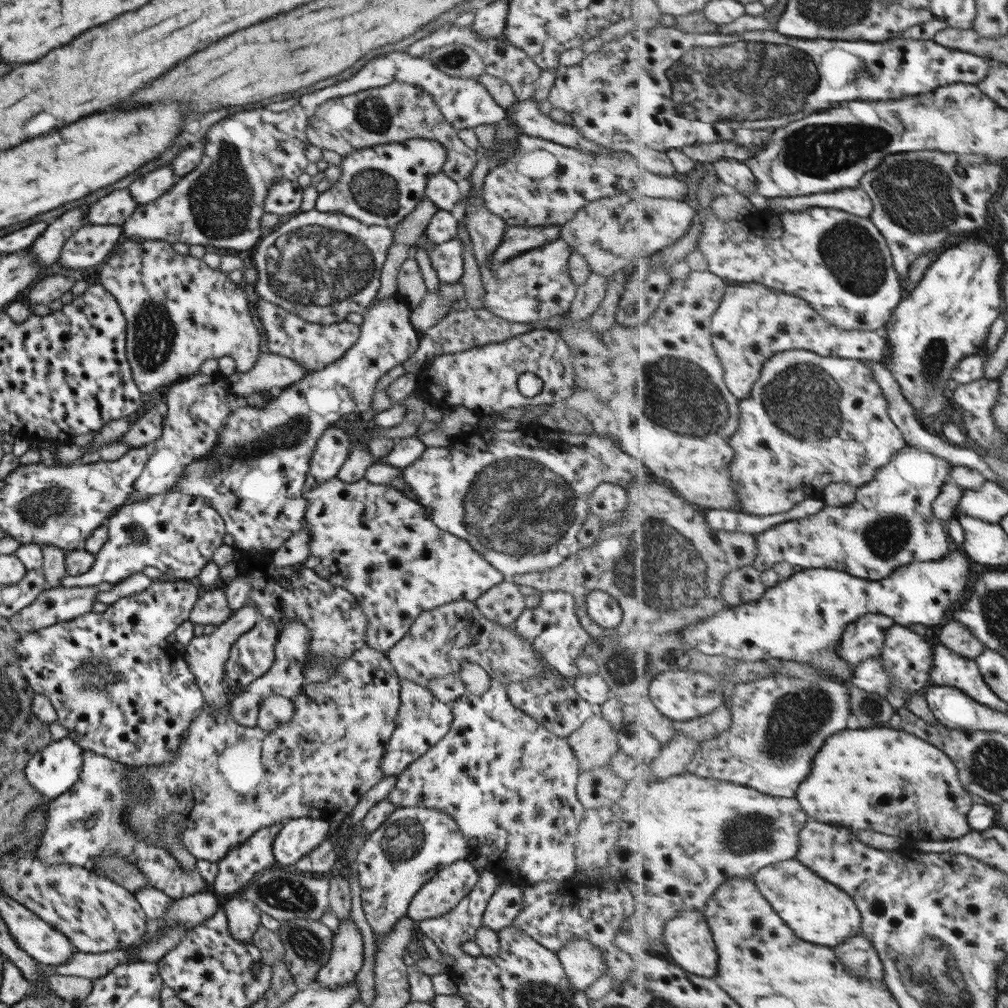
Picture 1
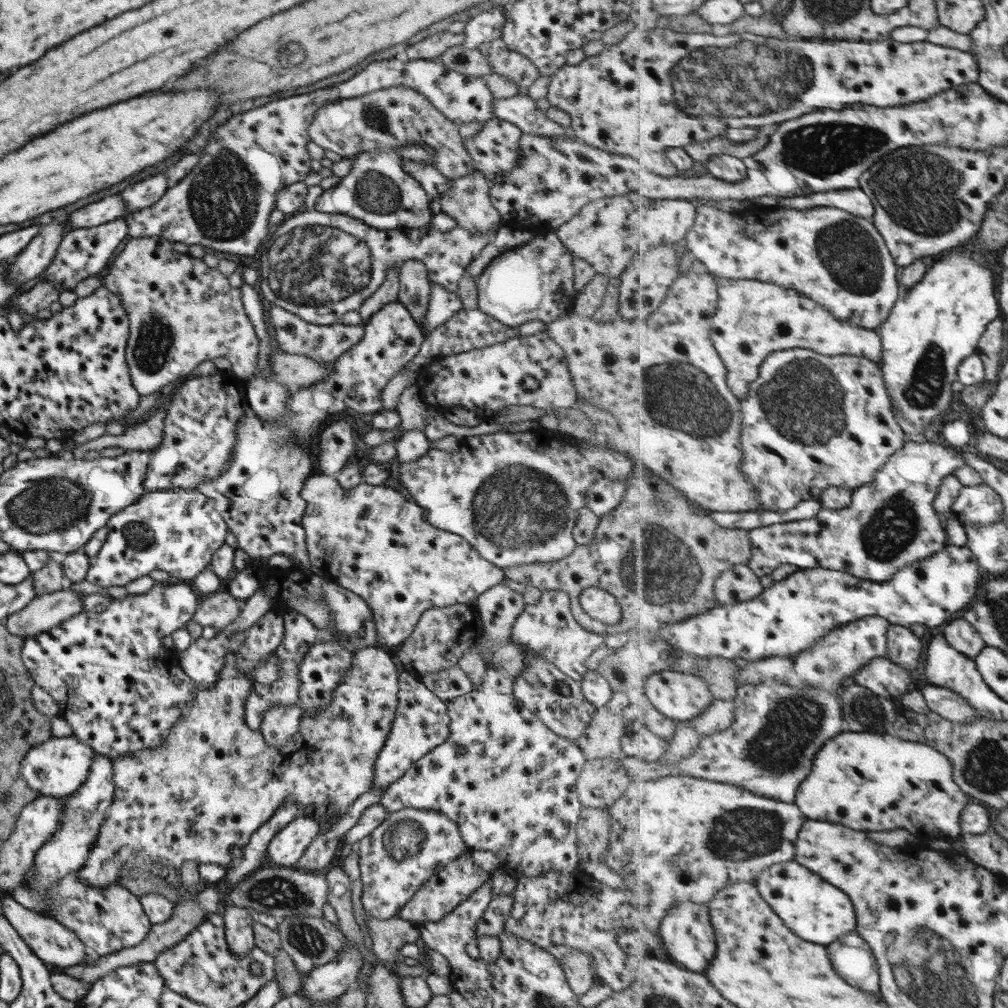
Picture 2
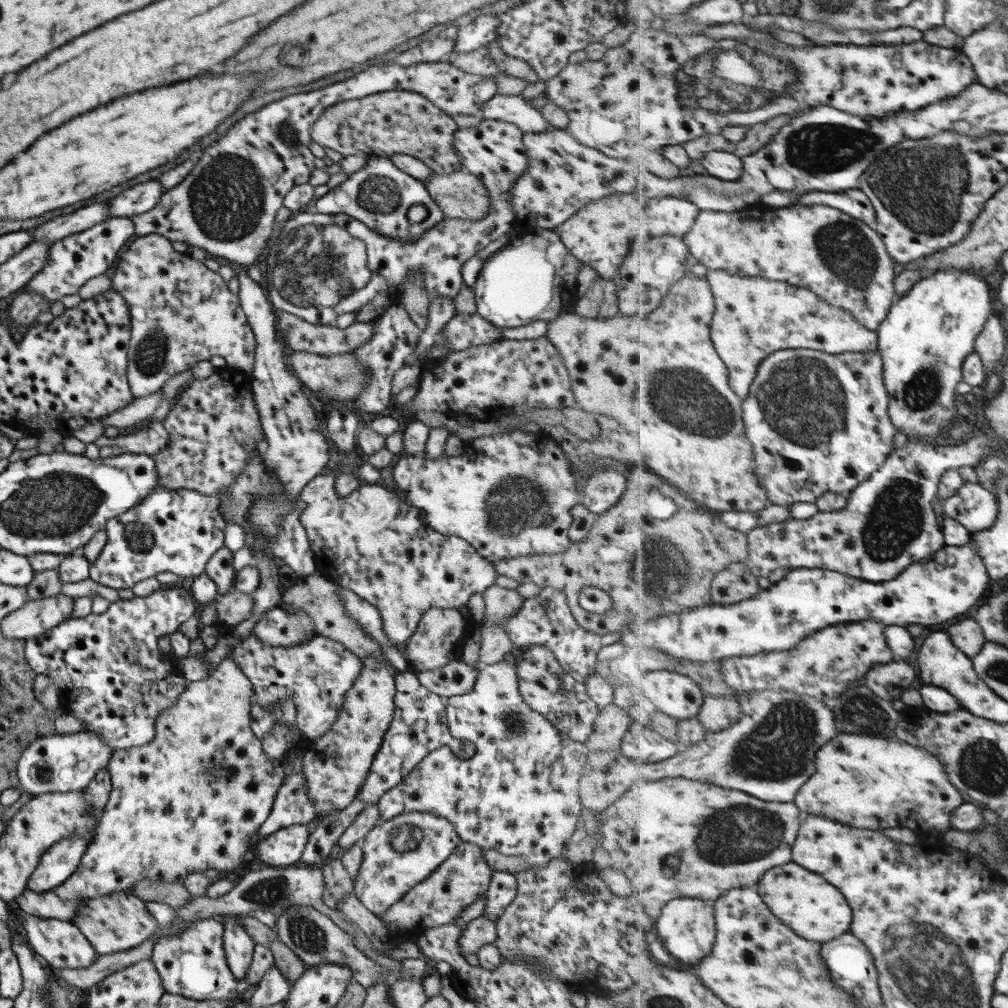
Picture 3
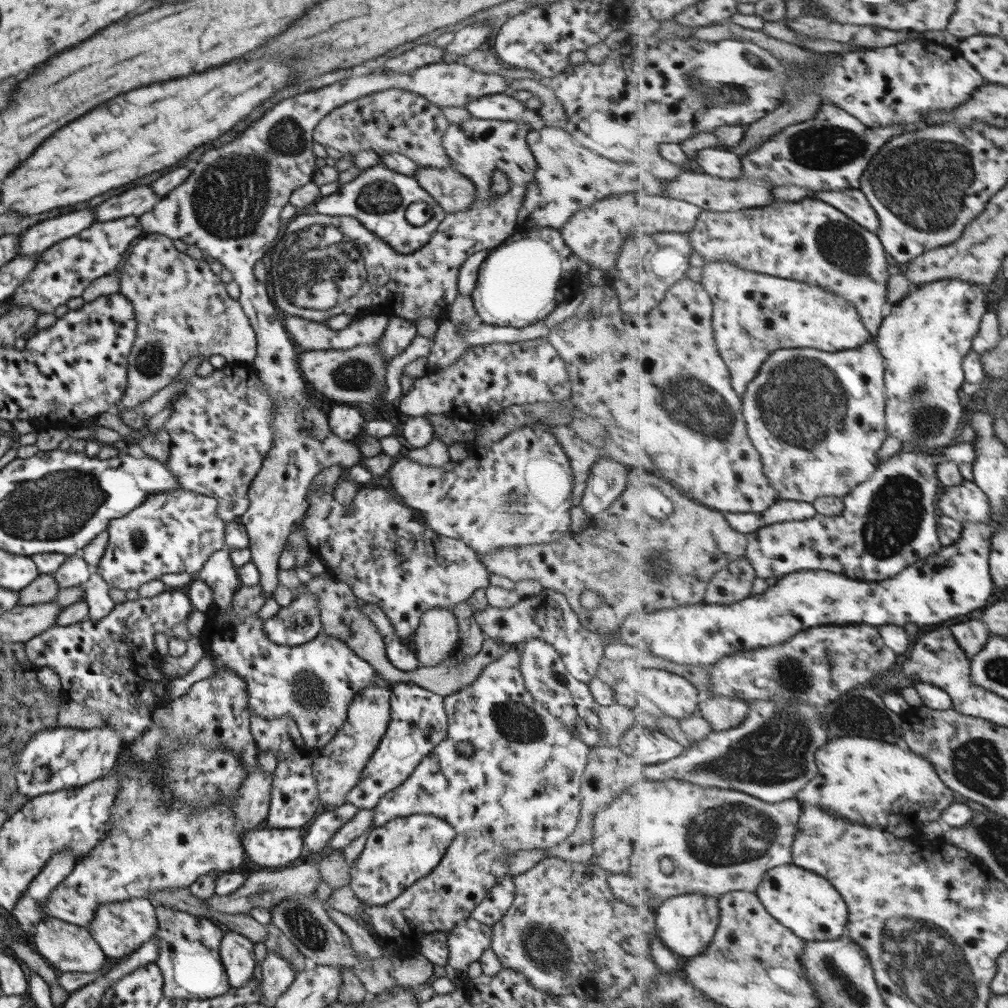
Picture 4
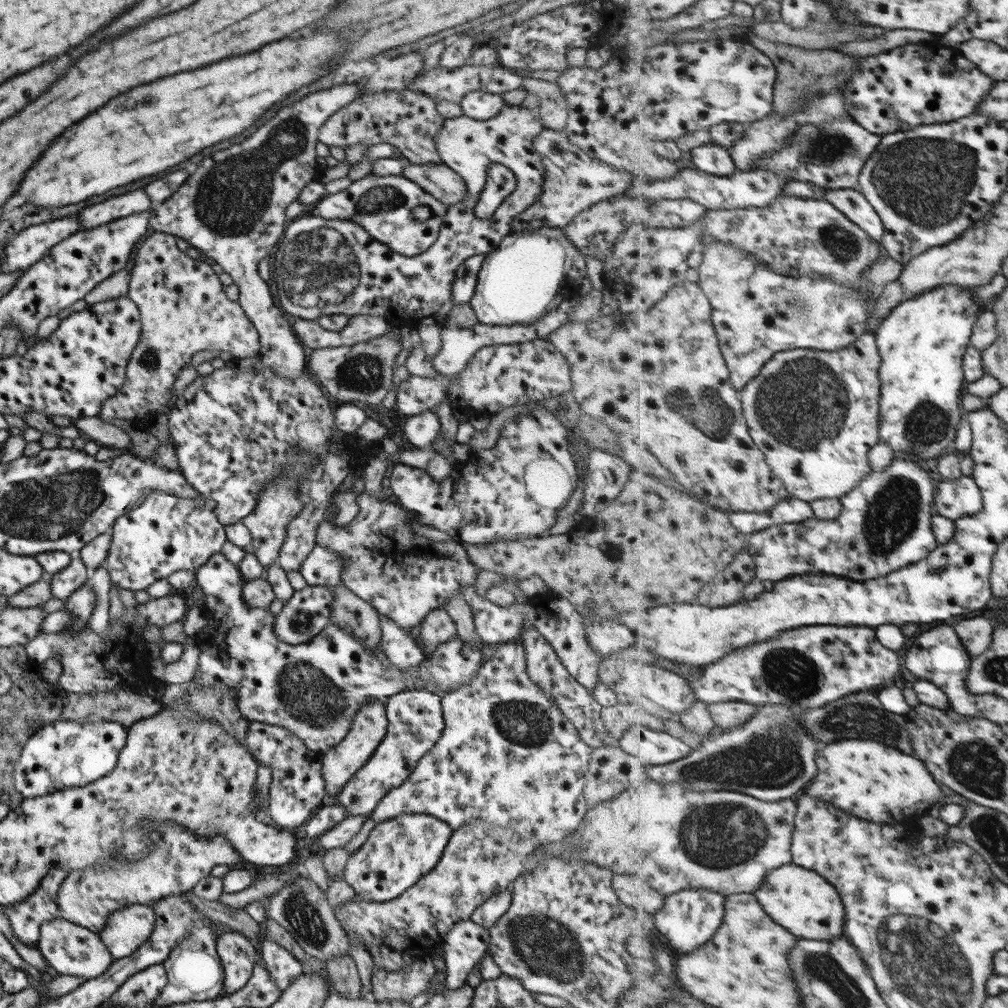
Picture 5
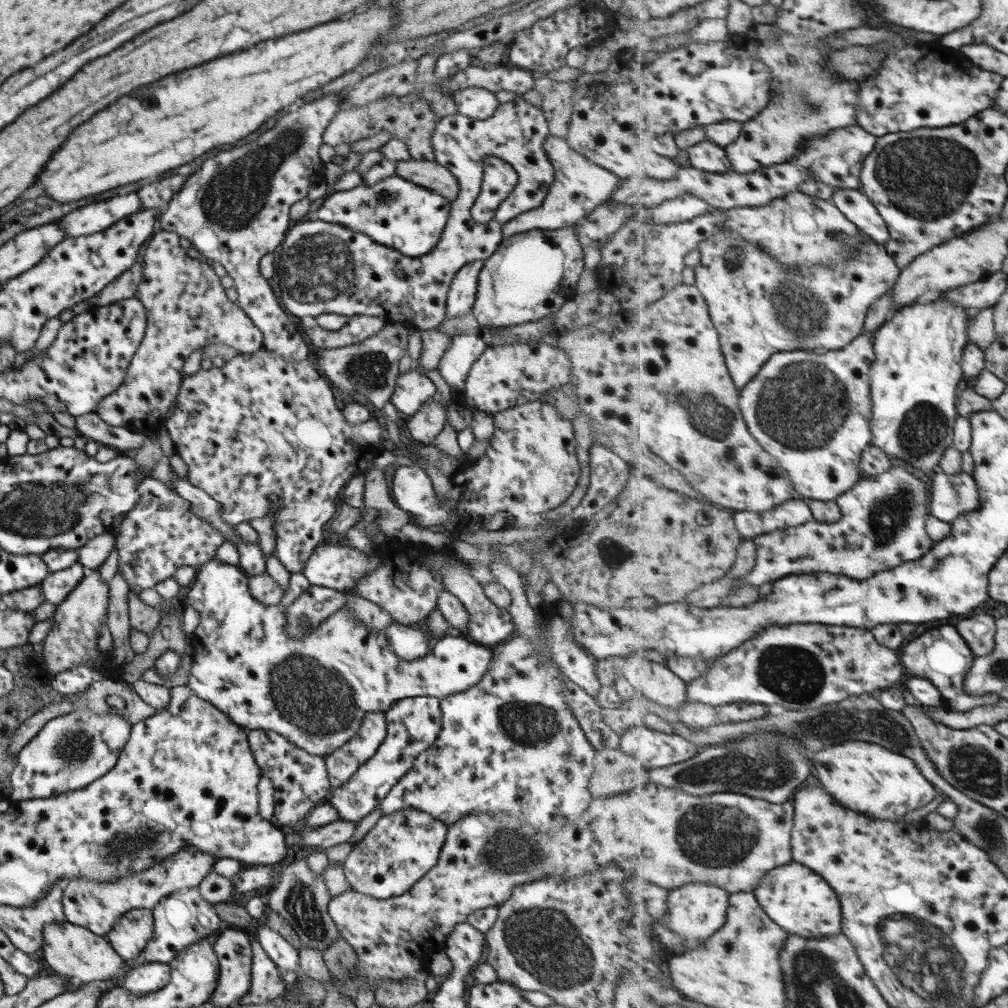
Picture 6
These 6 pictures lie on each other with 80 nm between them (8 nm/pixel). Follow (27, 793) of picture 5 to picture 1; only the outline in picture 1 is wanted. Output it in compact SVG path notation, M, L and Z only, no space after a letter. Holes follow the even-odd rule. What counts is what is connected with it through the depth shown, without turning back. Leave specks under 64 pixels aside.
M65 737L33 753L25 765L24 775L28 783L49 800L73 786L81 762L83 750Z

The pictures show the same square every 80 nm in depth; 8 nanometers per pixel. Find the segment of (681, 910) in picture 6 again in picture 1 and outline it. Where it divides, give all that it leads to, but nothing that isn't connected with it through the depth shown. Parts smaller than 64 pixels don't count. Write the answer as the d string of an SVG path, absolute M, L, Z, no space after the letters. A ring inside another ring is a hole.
M704 910L680 912L680 915L666 924L664 932L666 952L670 960L689 973L705 978L715 978L719 971L719 951L714 934L710 929Z

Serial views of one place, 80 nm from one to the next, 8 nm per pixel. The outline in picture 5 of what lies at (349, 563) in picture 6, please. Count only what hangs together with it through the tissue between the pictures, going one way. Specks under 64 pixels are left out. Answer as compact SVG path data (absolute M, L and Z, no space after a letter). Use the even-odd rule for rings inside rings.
M315 545L303 559L298 571L307 585L331 588L342 585L340 572L343 565L344 560L336 552Z

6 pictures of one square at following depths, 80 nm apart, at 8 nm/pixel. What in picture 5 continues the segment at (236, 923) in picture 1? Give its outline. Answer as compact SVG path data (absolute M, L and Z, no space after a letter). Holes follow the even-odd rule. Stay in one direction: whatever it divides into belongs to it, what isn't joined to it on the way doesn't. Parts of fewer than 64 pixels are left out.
M220 930L216 938L216 954L220 965L222 966L222 973L224 974L224 990L220 995L228 995L239 987L242 987L247 979L251 976L252 968L256 960L257 949L251 945L246 937L231 930Z

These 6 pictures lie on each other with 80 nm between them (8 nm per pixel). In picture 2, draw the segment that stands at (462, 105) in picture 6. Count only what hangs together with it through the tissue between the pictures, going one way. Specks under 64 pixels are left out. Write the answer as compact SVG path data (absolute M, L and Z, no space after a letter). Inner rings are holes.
M516 94L511 98L495 98L492 100L492 107L494 117L514 124L523 134L551 138L565 136L577 140L571 134L569 127L549 120L545 114L535 109L534 100L526 94L523 96Z

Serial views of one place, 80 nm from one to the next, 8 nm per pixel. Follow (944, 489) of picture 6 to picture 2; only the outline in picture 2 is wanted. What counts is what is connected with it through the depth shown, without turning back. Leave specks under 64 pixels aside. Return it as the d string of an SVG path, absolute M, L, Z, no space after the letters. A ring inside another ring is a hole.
M984 483L975 487L964 486L952 504L951 516L959 518L963 524L992 525L1002 520L1005 511L1004 498Z

